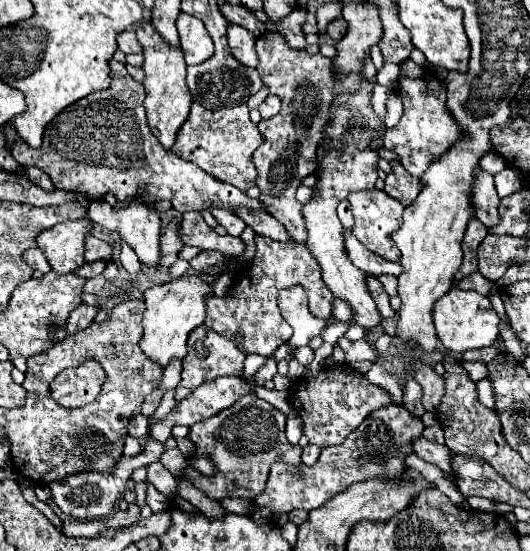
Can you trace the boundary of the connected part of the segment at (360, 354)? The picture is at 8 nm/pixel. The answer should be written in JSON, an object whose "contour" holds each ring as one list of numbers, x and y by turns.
{"contour":[[339,337,337,345,343,349,345,359,349,365,357,363,357,361,379,361,379,353,373,347,355,347,355,341,349,341,347,337]]}

